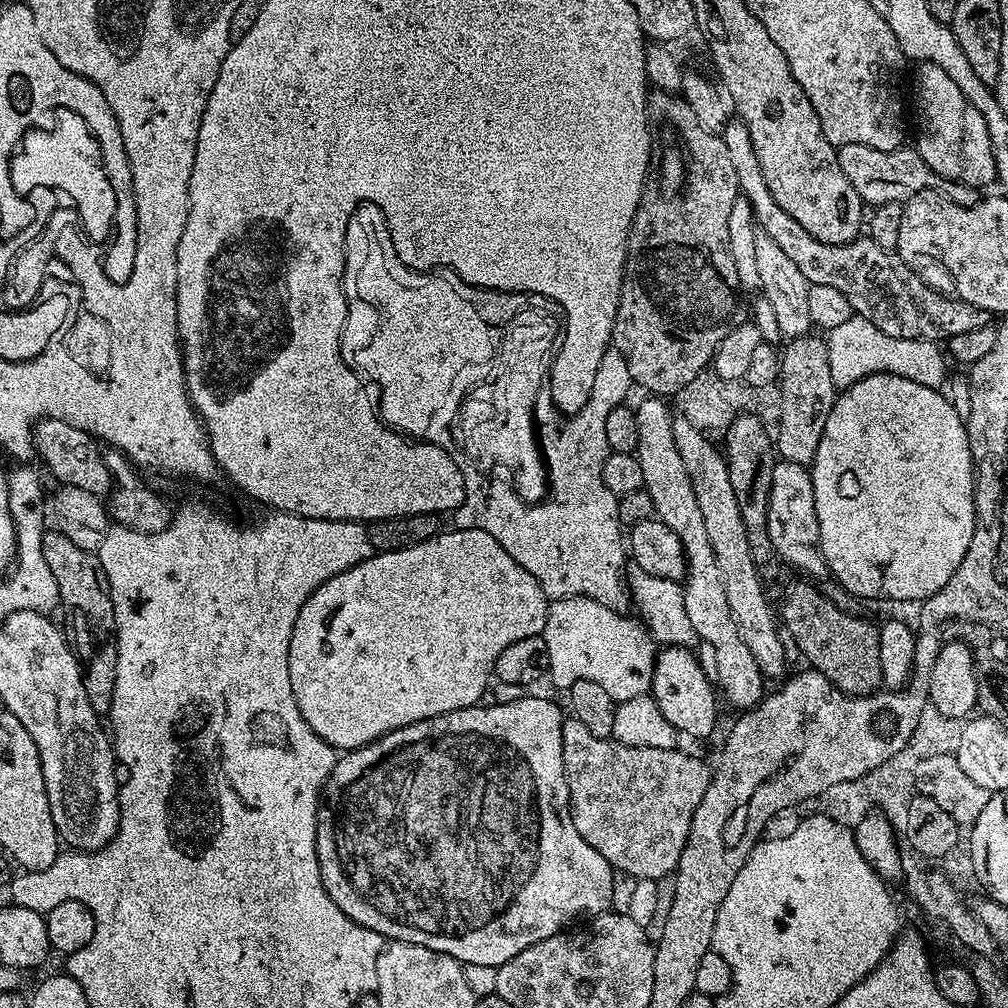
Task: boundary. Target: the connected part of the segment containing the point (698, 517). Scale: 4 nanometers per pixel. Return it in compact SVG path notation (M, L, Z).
M644 398L634 411L638 422L638 442L634 453L638 466L642 468L643 491L650 494L656 511L655 519L660 520L674 532L682 542L684 560L688 564L687 573L682 581L687 617L690 618L695 635L708 643L712 651L712 664L716 667L715 683L719 691L736 707L736 710L755 708L766 695L766 678L754 662L746 642L738 635L738 626L734 626L734 614L730 614L730 605L726 602L726 590L722 586L722 573L718 571L718 562L714 558L714 546L706 534L706 522L702 510L698 510L698 498L694 498L694 486L678 454L678 445L674 442L673 411L667 408L660 398Z

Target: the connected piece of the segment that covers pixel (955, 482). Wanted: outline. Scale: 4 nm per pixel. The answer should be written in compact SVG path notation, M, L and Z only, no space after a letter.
M875 372L854 382L854 386L843 389L830 410L830 418L826 418L826 430L822 430L822 442L818 442L818 450L810 465L814 486L814 510L818 514L820 549L824 555L824 562L828 565L831 579L865 601L877 597L925 601L938 590L942 590L946 582L950 582L950 574L956 572L962 558L966 558L966 550L970 550L970 538L974 538L976 525L976 498L968 425L961 409L959 412L943 396L944 394L943 391L930 386L910 382L910 378L902 378L889 372Z

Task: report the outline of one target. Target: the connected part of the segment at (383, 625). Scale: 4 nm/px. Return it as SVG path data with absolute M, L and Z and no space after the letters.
M456 528L451 531L452 532L441 530L434 538L430 538L426 542L418 542L418 546L410 546L406 550L376 552L370 558L358 562L358 566L350 566L350 570L342 570L342 574L334 574L334 578L322 582L322 586L318 586L318 590L314 590L314 594L310 594L306 598L302 610L298 610L298 622L294 622L294 634L290 634L290 658L288 659L290 690L294 690L294 702L298 702L298 710L302 714L304 721L310 726L310 730L314 734L318 734L318 738L322 738L326 741L331 748L337 750L361 748L367 744L372 744L378 737L384 736L387 732L405 728L414 722L433 720L436 716L441 716L447 712L479 705L481 701L483 701L480 699L483 698L484 691L488 688L488 679L490 681L493 679L496 663L498 662L498 654L502 654L502 650L506 650L506 646L514 646L514 642L522 642L522 638L539 636L543 633L544 627L546 626L546 614L548 613L550 601L542 590L542 586L538 586L538 578L534 578L534 574L530 574L530 570L522 570L522 566L518 566L518 562L514 562L514 558L510 558L510 554L506 554L506 550L502 550L502 546L498 546L498 542L494 542L494 538L490 538L490 534L486 534L486 530L482 530L481 528Z

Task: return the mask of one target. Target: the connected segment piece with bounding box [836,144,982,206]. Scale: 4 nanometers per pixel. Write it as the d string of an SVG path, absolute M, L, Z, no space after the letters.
M842 144L837 147L836 153L838 166L842 166L842 174L850 178L850 186L858 190L860 199L866 204L907 202L914 193L922 190L940 192L946 198L950 198L950 202L958 202L958 206L974 206L982 199L981 189L934 174L934 170L926 166L924 159L912 146L901 146L889 152L883 152L861 144Z

